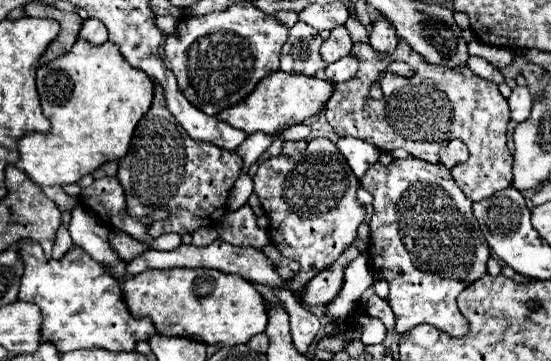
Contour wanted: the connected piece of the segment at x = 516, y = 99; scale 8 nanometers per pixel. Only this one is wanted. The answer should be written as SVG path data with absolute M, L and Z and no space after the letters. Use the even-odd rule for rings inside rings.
M525 86L513 88L513 92L509 96L511 120L515 120L515 122L527 120L531 114L531 104L533 104L533 96L529 94L529 88L525 88Z

